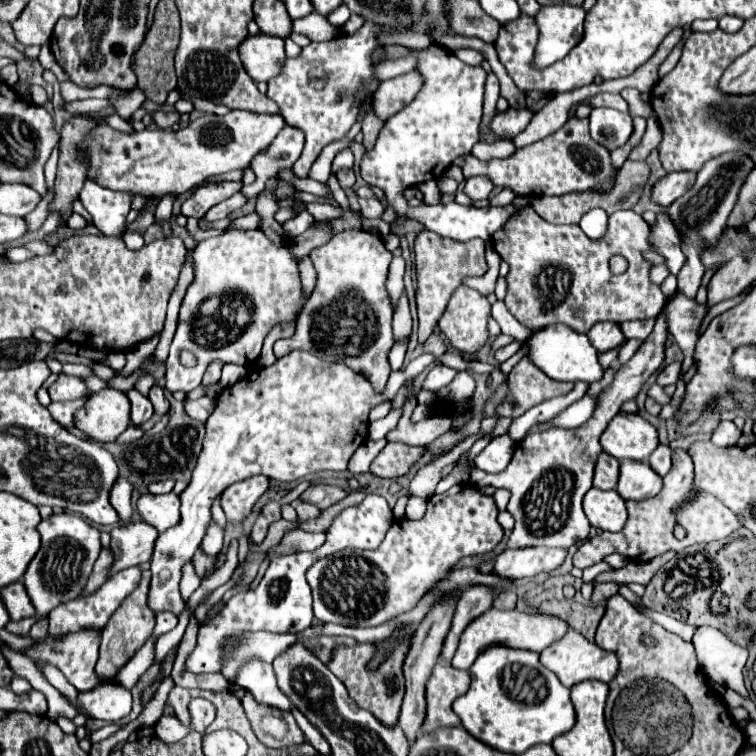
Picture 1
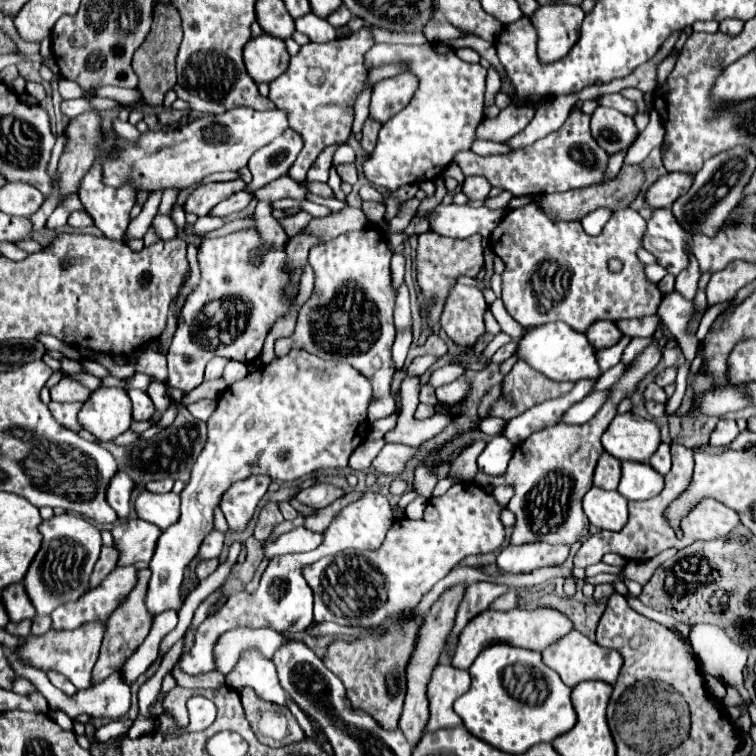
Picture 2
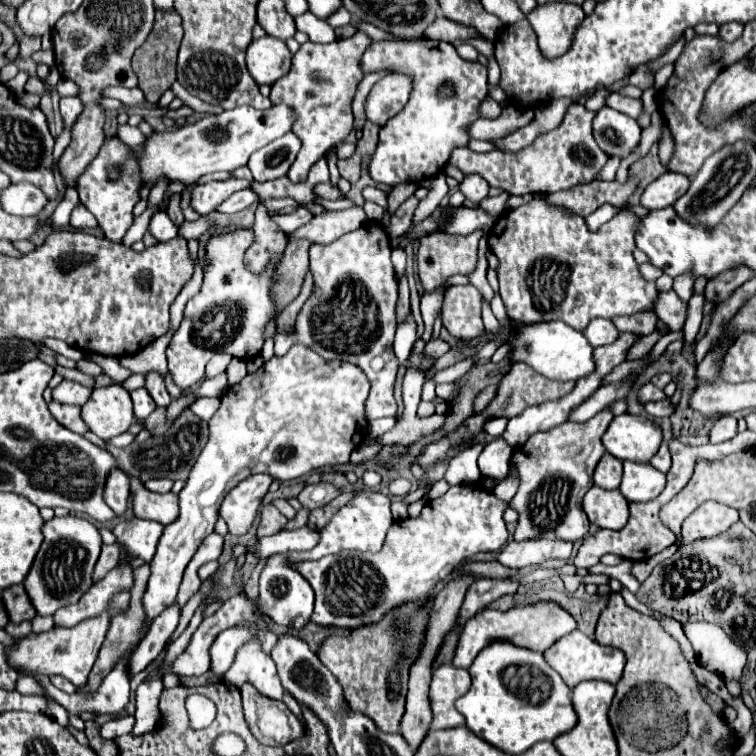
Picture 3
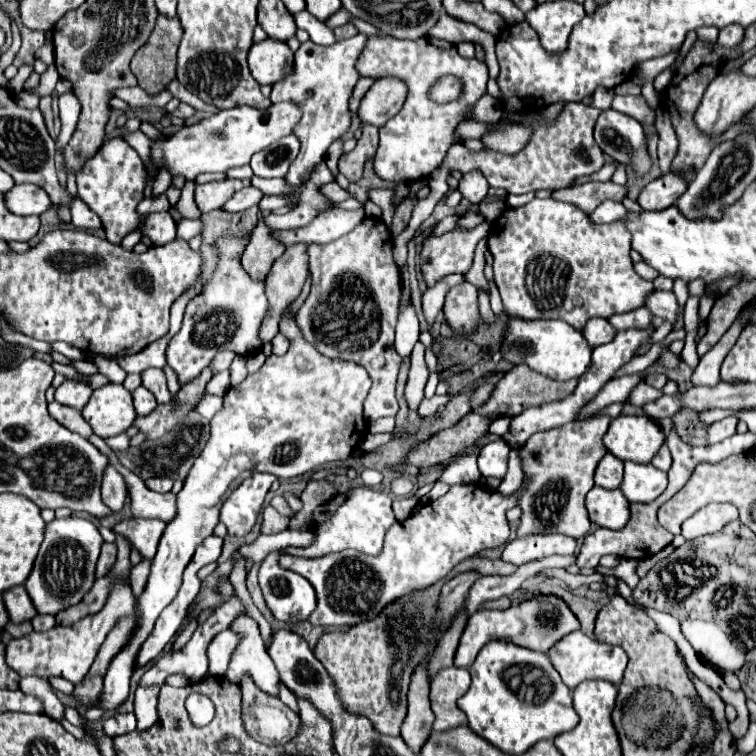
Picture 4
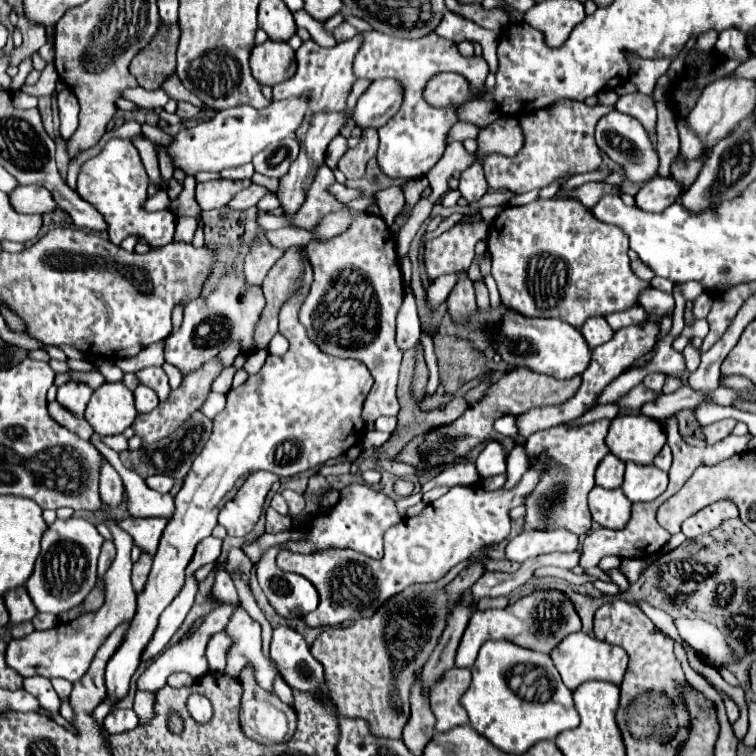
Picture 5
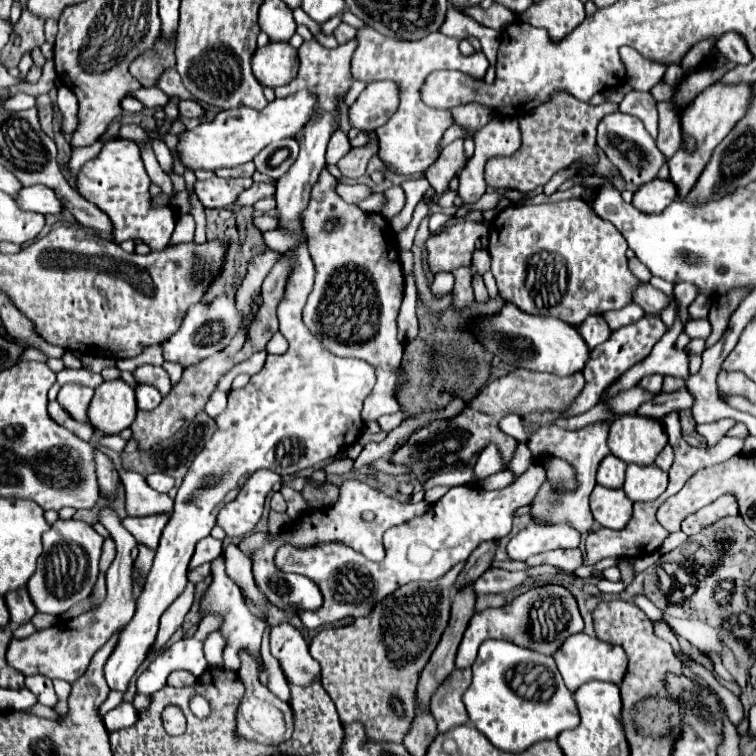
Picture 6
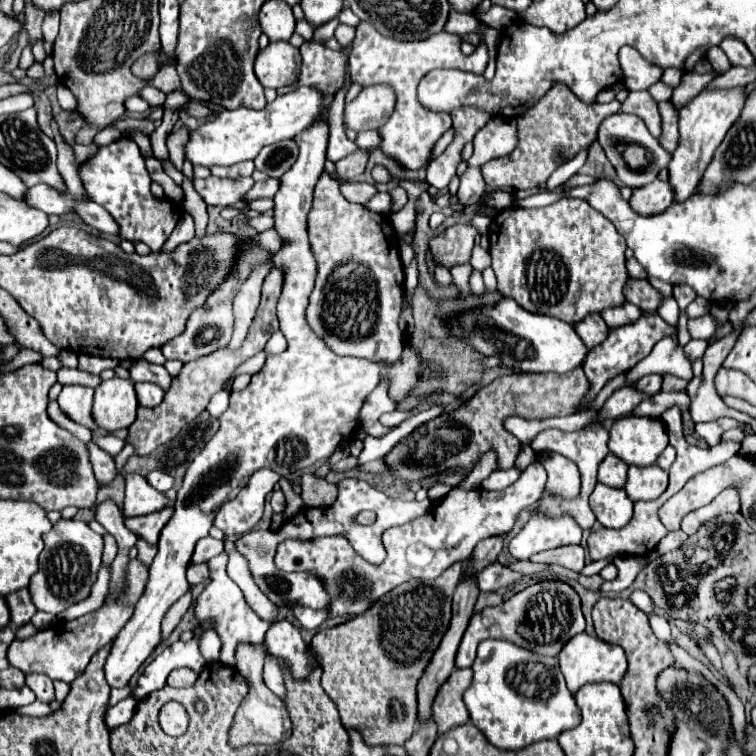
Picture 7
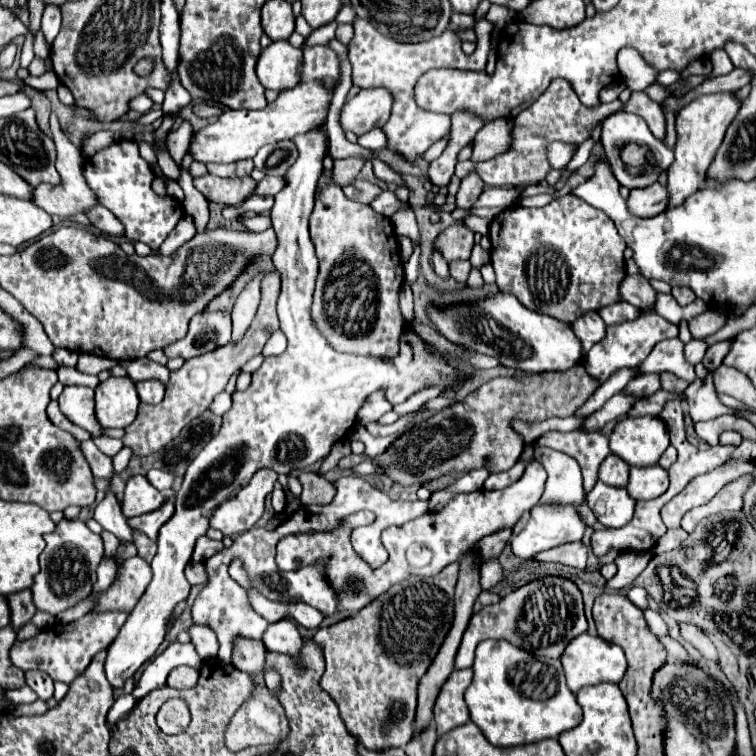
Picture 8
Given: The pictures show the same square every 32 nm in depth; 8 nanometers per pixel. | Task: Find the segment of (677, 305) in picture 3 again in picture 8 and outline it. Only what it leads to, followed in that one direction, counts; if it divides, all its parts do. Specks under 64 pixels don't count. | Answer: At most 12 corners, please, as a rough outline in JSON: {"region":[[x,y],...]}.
{"region":[[626,274],[620,298],[652,310],[656,290],[640,274]]}

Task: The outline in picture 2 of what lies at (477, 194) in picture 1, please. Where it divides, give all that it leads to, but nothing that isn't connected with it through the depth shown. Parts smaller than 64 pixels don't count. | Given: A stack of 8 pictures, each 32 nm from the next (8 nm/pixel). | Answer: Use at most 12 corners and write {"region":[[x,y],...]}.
{"region":[[468,176],[462,192],[468,200],[486,200],[490,188],[488,180]]}

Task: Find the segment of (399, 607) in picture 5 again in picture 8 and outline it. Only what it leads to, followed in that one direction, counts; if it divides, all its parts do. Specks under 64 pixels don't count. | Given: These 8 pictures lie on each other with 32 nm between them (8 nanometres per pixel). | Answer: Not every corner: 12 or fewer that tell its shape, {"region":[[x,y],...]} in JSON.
{"region":[[458,562],[320,628],[368,750],[404,748],[454,620]]}

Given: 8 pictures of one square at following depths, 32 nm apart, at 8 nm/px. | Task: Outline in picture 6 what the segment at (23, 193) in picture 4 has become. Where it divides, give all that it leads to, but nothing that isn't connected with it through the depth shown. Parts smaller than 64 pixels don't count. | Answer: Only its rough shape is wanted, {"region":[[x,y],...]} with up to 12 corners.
{"region":[[44,184],[22,188],[20,208],[60,214],[64,202]]}

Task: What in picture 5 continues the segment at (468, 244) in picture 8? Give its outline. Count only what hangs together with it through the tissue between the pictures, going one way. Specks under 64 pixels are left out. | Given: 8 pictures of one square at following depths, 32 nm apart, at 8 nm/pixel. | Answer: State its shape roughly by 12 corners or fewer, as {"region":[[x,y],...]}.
{"region":[[454,224],[426,240],[430,280],[466,270],[488,224]]}

